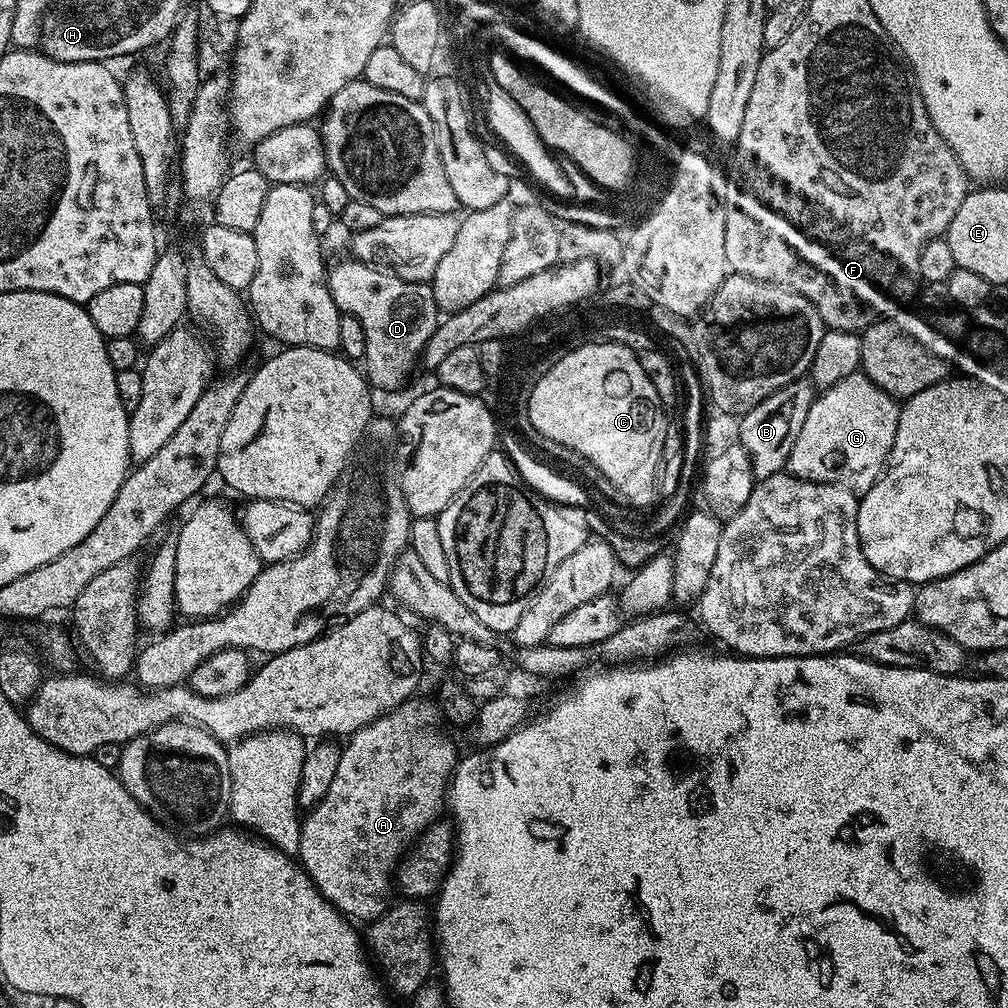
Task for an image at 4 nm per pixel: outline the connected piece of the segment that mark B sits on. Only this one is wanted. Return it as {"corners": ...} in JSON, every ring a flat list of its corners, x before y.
{"corners":[[801,378,782,386,782,390,774,390,774,394,770,394,770,398,758,402,758,406,754,406,754,410,739,417,738,442,750,454,752,475,756,477,757,481,770,478,787,469,790,450,794,450,794,442,798,442,798,433,802,431,802,422,806,422,806,414,810,410,813,399,812,380]]}

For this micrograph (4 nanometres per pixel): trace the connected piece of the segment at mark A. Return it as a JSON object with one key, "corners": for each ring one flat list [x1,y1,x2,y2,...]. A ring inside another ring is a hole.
{"corners":[[409,698,403,704,399,704,392,712,387,712,385,716,380,716,374,722,370,722,364,728,351,733,347,737,340,753,338,762,338,771,334,774,334,782,330,782,330,790,326,790,326,798,318,802,307,815,303,817,300,826,300,850,298,853,299,863,302,865,309,878,316,883,316,888,324,895,339,912,351,918,353,921,364,920,371,922,381,916,382,913,390,907,390,901,394,896,394,873,397,864,400,863,400,857,404,855,406,849,415,844,421,832,425,832,430,825,437,823,441,819,440,811,443,813,446,808,446,793,448,785,452,779,452,774,456,770,458,763,458,751,452,745,452,740,448,736,440,736,436,729,436,716,438,717,438,708,435,703,428,700,416,700]]}

